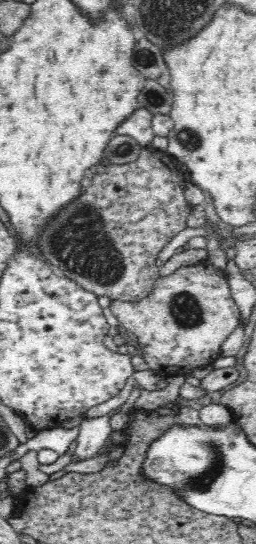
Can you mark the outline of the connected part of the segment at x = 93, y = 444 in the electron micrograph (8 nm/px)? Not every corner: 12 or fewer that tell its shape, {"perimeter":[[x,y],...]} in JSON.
{"perimeter":[[109,413],[79,423],[74,460],[96,455],[111,432]]}

